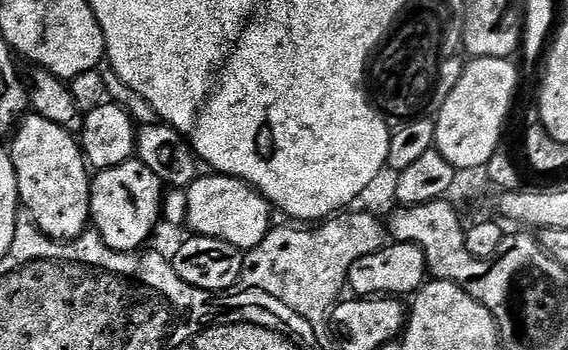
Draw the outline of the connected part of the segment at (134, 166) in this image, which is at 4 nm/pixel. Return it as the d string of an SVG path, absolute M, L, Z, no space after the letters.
M130 160L115 168L96 171L91 182L91 208L89 217L96 233L120 254L140 251L153 234L161 218L163 183L147 164Z

